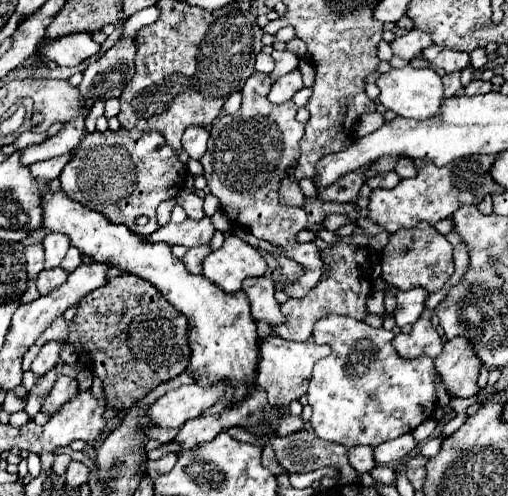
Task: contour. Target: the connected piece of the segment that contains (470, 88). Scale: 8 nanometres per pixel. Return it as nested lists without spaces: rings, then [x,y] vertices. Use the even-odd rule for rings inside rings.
[[[472,80],[466,86],[466,96],[476,96],[476,94],[488,94],[492,92],[492,84],[484,82],[484,80]]]

